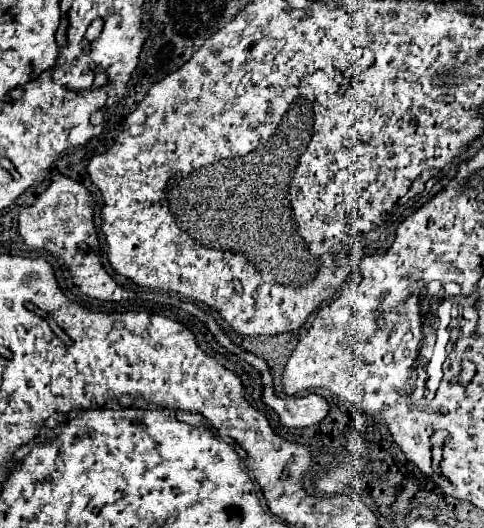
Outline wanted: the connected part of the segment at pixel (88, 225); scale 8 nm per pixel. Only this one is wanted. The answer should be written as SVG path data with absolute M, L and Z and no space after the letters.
M56 173L52 177L52 184L48 186L48 190L44 190L30 208L20 212L18 232L28 246L58 254L70 268L74 284L86 296L92 296L96 300L108 300L108 302L120 298L124 300L134 298L132 290L122 288L114 280L108 280L108 272L102 266L102 246L94 224L94 208L96 208L96 200L82 182Z

